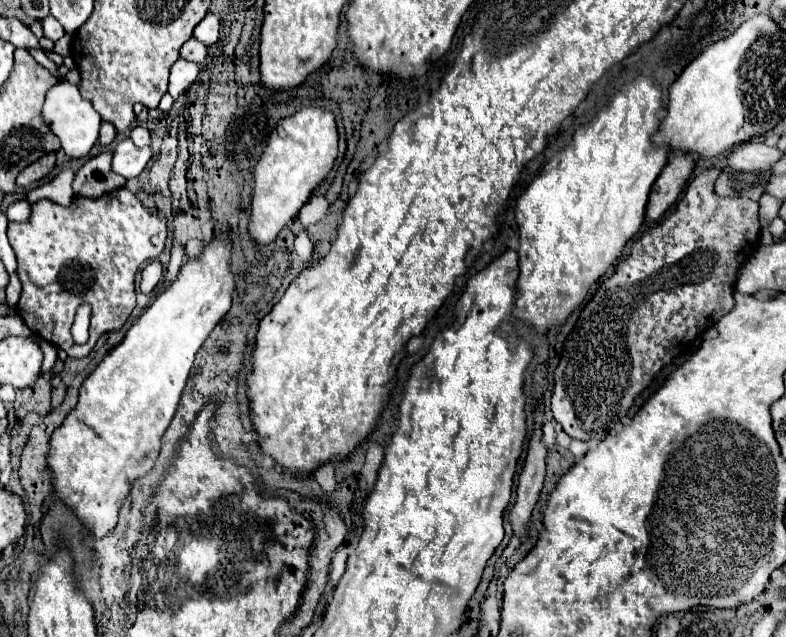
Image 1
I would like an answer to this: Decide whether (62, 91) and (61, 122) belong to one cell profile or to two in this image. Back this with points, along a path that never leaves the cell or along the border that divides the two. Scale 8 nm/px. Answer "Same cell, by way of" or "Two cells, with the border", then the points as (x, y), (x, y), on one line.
Same cell, by way of (64, 107)

